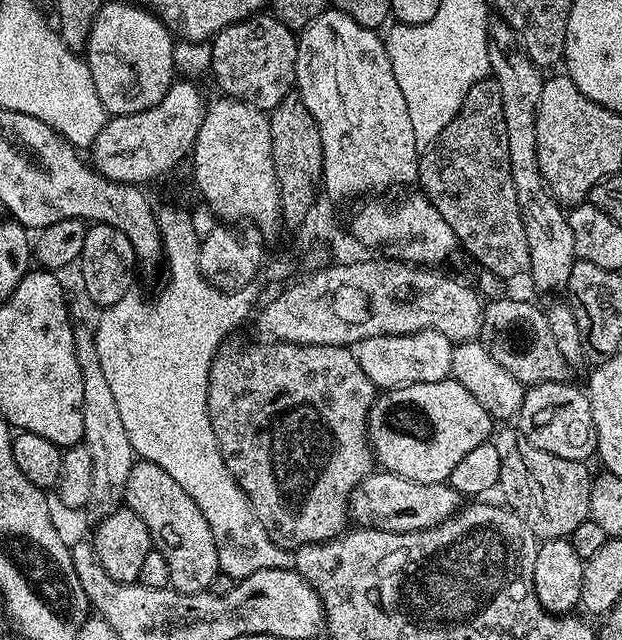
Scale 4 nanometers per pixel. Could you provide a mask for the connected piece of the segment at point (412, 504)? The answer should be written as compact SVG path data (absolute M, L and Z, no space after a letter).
M373 471L362 478L348 494L348 511L351 520L365 529L381 529L387 533L422 531L454 517L461 508L462 498L458 491L447 485L418 483L414 479L402 479L387 471Z

